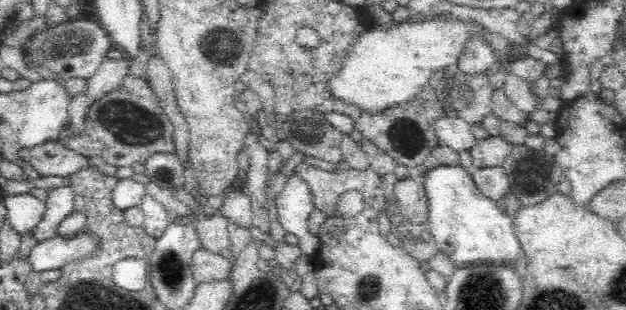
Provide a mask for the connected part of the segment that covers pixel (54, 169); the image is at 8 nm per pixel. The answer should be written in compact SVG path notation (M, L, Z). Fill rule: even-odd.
M45 142L43 146L35 146L30 150L30 164L40 177L65 176L89 166L86 156L71 148L63 148L55 142Z

